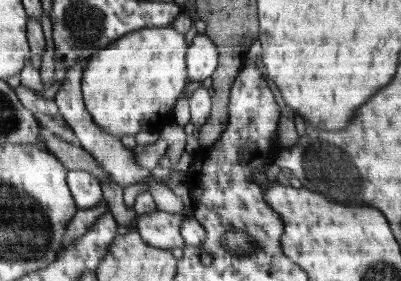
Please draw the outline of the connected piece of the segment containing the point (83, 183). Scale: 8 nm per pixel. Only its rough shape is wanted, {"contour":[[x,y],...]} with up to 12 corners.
{"contour":[[71,171],[69,186],[80,211],[103,200],[97,176]]}

